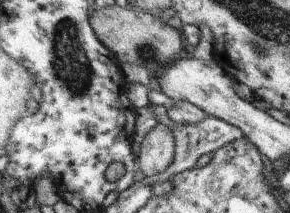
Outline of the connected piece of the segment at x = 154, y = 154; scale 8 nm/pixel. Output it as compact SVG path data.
M157 123L141 142L140 156L138 157L141 171L145 176L157 176L170 168L177 153L175 135L173 131Z

